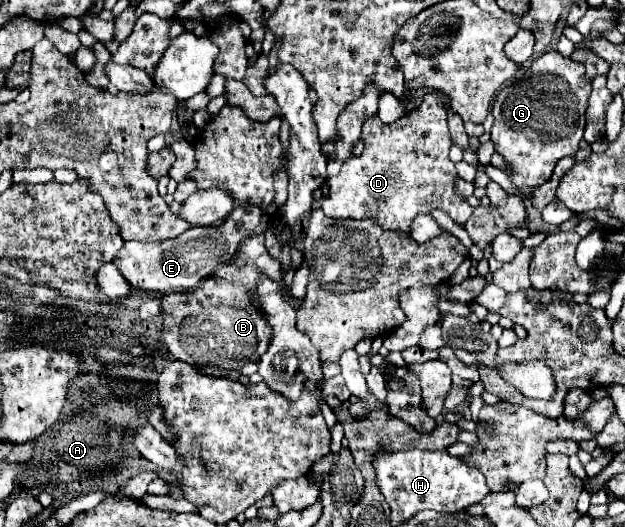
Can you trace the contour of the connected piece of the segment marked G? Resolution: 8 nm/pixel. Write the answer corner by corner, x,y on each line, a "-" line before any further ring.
550,50
538,56
524,76
506,84
492,102
494,126
490,132
490,140
494,142
494,150
504,158
506,170
512,172
510,180
528,190
536,190
546,180
550,180
554,166
564,156
574,156
578,152
578,144
584,134
584,112
588,106
588,92
592,90
592,82
584,76
584,64
576,64
570,58
564,58
560,52

